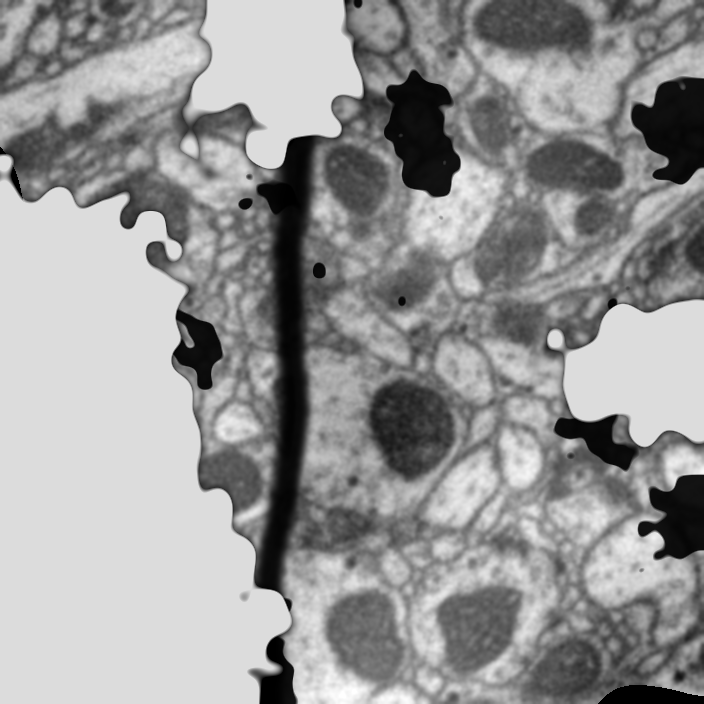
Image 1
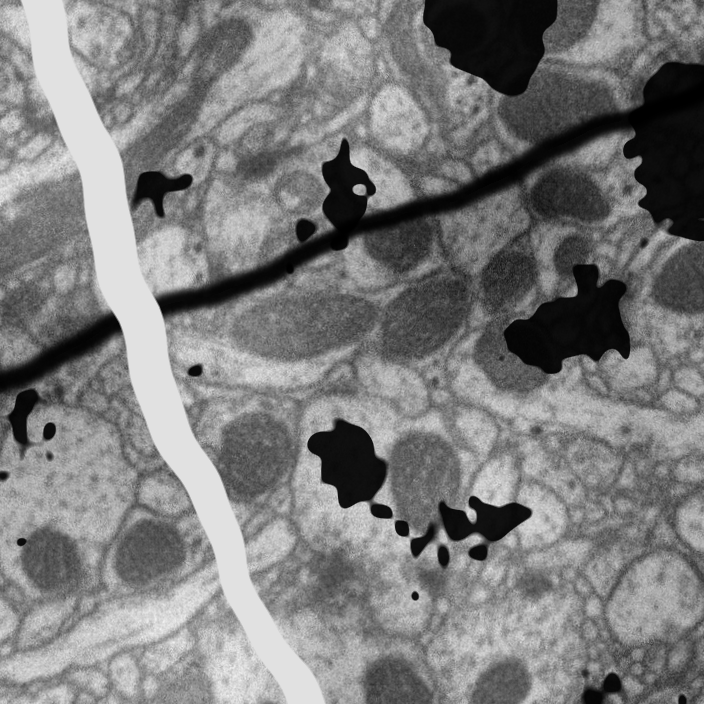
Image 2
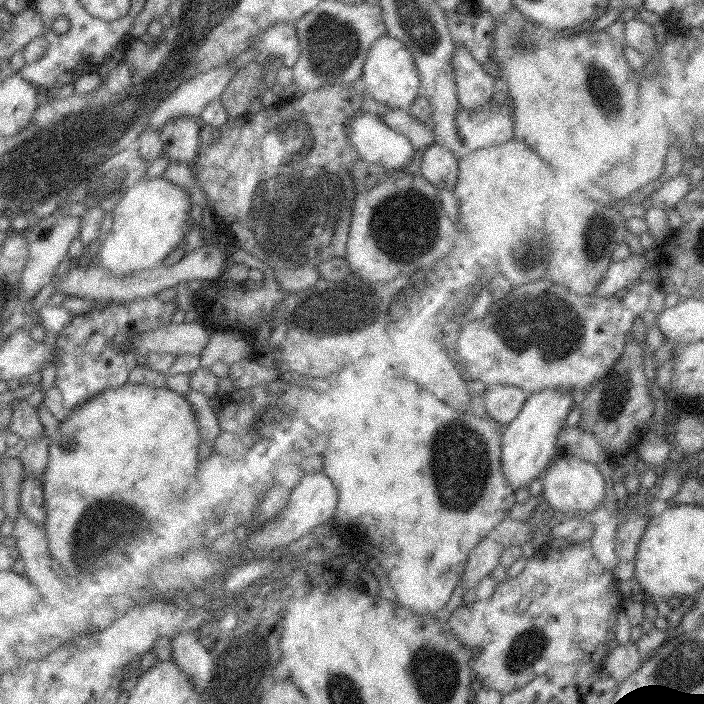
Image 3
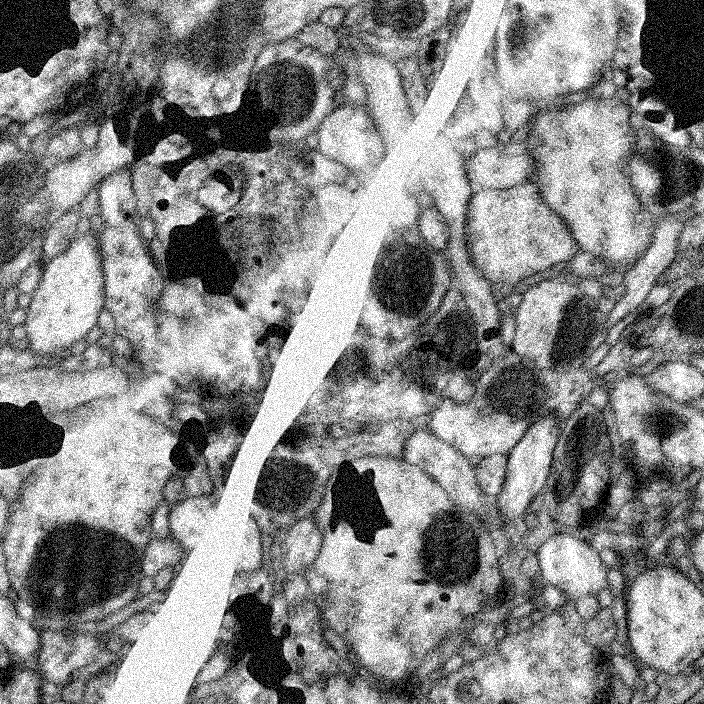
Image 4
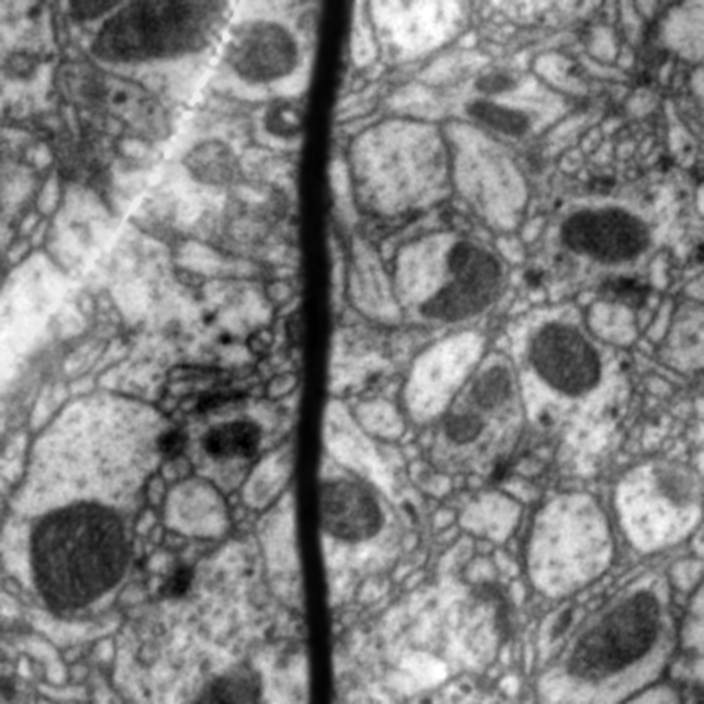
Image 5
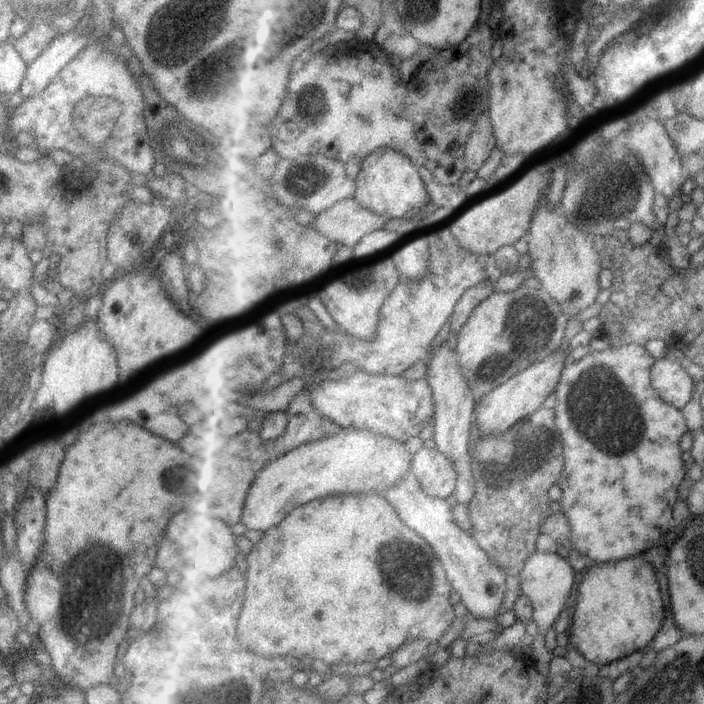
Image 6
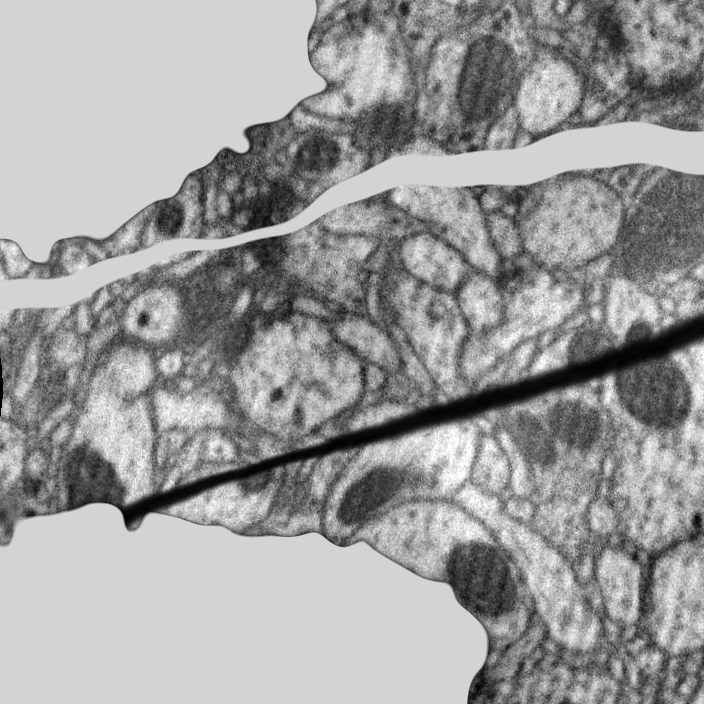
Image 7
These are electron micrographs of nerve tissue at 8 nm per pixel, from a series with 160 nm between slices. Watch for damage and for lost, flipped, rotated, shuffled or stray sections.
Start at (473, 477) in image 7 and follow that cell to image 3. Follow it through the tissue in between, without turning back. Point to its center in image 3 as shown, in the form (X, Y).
(504, 402)

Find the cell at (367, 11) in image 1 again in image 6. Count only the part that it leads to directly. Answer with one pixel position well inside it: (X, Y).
(387, 183)

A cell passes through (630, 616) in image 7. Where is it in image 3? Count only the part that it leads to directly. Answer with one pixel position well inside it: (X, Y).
(570, 485)

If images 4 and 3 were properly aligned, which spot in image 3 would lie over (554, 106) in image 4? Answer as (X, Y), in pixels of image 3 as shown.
(550, 55)

